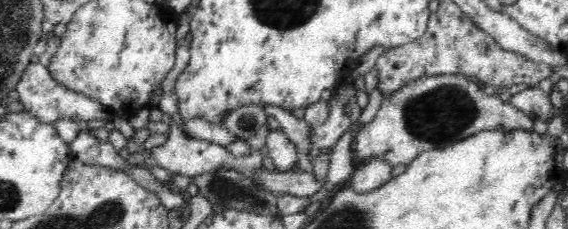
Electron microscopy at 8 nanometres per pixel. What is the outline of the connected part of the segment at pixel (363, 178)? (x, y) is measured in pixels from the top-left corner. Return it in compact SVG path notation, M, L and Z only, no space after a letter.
M370 158L364 164L354 169L349 176L350 186L355 191L371 191L386 184L396 169L381 158Z

